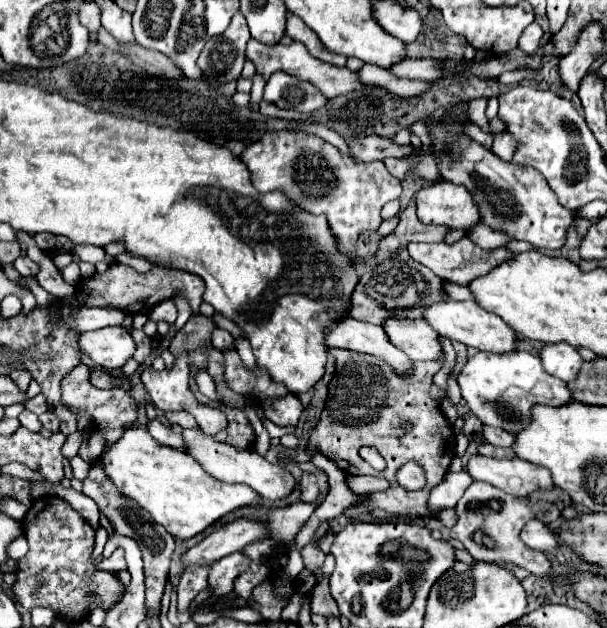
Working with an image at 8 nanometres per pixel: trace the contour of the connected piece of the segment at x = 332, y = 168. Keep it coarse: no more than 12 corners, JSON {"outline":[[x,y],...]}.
{"outline":[[268,132],[240,160],[258,192],[324,212],[354,254],[400,198],[382,162],[330,142]]}

